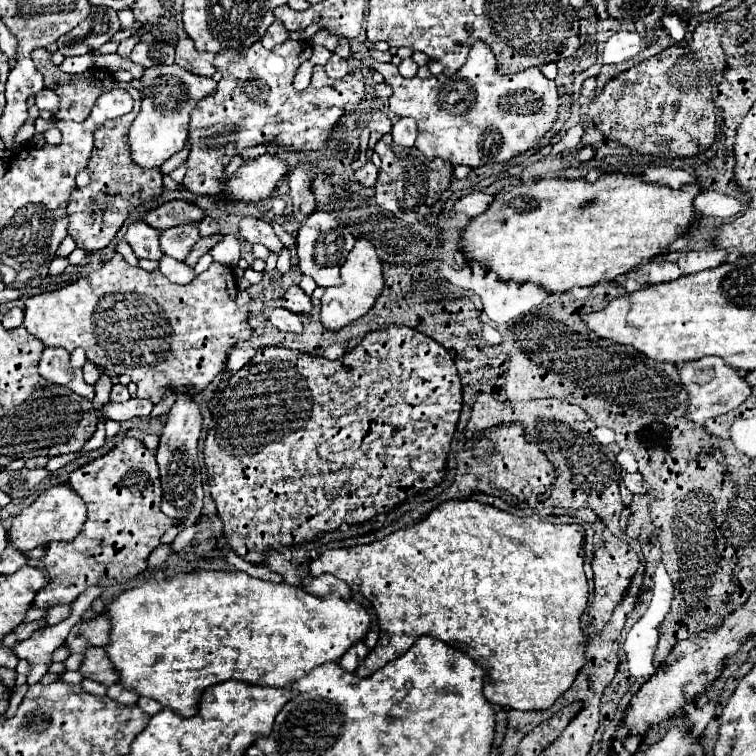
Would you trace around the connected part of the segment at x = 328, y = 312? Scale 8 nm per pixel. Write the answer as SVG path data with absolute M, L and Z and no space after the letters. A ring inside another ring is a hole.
M359 238L353 246L353 250L349 252L347 256L347 262L341 266L341 278L343 278L343 284L337 286L337 288L327 288L323 298L321 298L321 322L327 330L331 332L337 332L345 326L349 326L351 322L355 322L357 318L365 316L375 300L381 296L383 292L383 268L381 268L381 260L377 258L377 252L375 248L365 240L365 238Z

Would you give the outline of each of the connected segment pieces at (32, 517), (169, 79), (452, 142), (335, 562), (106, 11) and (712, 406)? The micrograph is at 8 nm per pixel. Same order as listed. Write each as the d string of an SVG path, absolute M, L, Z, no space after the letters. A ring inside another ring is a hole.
M69 484L53 486L53 488L45 490L19 516L13 518L13 524L9 528L9 542L19 552L29 552L29 550L33 550L37 546L47 546L49 542L55 542L55 540L71 542L81 532L85 516L87 516L85 502L79 500L79 496L75 494L75 490L71 490Z
M177 72L177 76L143 76L141 82L145 88L145 98L141 104L141 112L129 128L129 144L133 160L141 168L149 170L161 168L165 160L169 160L185 146L191 110L201 98L209 96L215 90L217 82L189 72Z
M475 42L471 46L469 58L465 66L455 72L451 78L403 78L395 64L381 64L369 58L369 66L383 74L385 82L393 88L389 98L391 112L397 116L411 116L417 120L419 136L415 148L421 150L429 160L443 158L451 164L465 164L471 168L479 168L485 164L511 160L531 148L541 148L543 136L555 126L559 118L559 92L557 84L541 74L539 68L527 68L517 74L501 76L497 74L497 62L491 54L491 48L485 42Z
M449 500L445 504L441 504L439 508L435 508L425 520L417 522L413 528L405 528L405 530L397 530L395 534L373 542L373 544L365 544L365 546L355 546L355 548L341 548L341 550L327 550L325 554L321 554L311 566L311 574L313 576L321 576L321 574L333 574L337 578L341 578L343 582L347 582L347 586L355 592L361 592L371 606L375 608L375 612L379 614L379 642L377 646L369 652L369 656L365 658L363 666L359 666L359 670L355 672L359 678L371 676L375 670L383 668L387 662L403 656L413 642L427 634L431 638L437 638L465 654L469 654L489 676L491 682L485 684L485 698L491 704L497 704L501 708L515 708L515 710L523 710L523 712L531 712L531 710L547 710L553 706L553 702L571 688L573 680L577 678L579 670L585 666L587 658L585 658L585 644L587 644L587 636L581 630L581 616L587 608L587 578L583 572L583 558L581 558L581 548L585 544L585 530L579 524L549 524L549 522L541 522L535 518L519 518L513 516L509 512L503 512L495 506L487 506L487 504L479 504L473 500Z
M93 6L87 20L61 36L57 46L63 56L83 56L109 42L117 30L121 30L117 12L105 6Z
M705 356L699 360L685 362L681 368L681 382L689 390L689 412L687 412L687 416L697 424L703 424L709 418L715 418L715 416L721 416L721 414L735 410L751 394L751 386L747 384L745 374L727 366L723 362L723 358L719 358L719 356Z

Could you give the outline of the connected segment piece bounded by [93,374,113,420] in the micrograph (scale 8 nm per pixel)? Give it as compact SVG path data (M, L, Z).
M101 374L101 380L95 384L95 394L97 394L97 396L95 396L95 402L93 402L93 408L95 408L97 414L99 414L99 420L103 420L99 408L101 408L103 404L109 402L109 392L111 392L111 388L113 388L113 384L111 384L111 376Z

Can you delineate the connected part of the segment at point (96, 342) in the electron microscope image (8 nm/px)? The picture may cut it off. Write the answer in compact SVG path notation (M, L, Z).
M115 254L113 260L105 262L97 272L89 274L87 278L79 278L75 282L71 282L69 286L61 288L61 290L55 290L55 292L45 292L45 294L37 294L37 296L31 296L25 300L25 322L23 326L33 334L37 336L45 346L61 346L69 352L73 352L75 348L83 348L85 354L87 354L87 360L93 362L95 366L103 366L103 370L107 370L109 374L115 374L115 376L121 376L121 374L129 374L131 380L137 384L137 396L141 398L149 398L153 404L157 404L159 400L163 400L165 392L191 392L191 394L199 394L201 390L205 390L223 370L225 370L225 362L227 362L227 356L229 356L229 350L237 344L237 342L243 342L243 340L249 340L251 334L253 334L253 328L249 326L249 316L257 316L265 310L265 302L253 302L253 306L237 306L235 304L235 298L237 298L237 282L235 276L233 276L233 270L219 264L219 262L213 262L209 266L209 270L205 270L203 274L199 274L189 286L177 286L173 282L169 282L159 270L155 272L147 272L139 266L129 266L121 254Z

